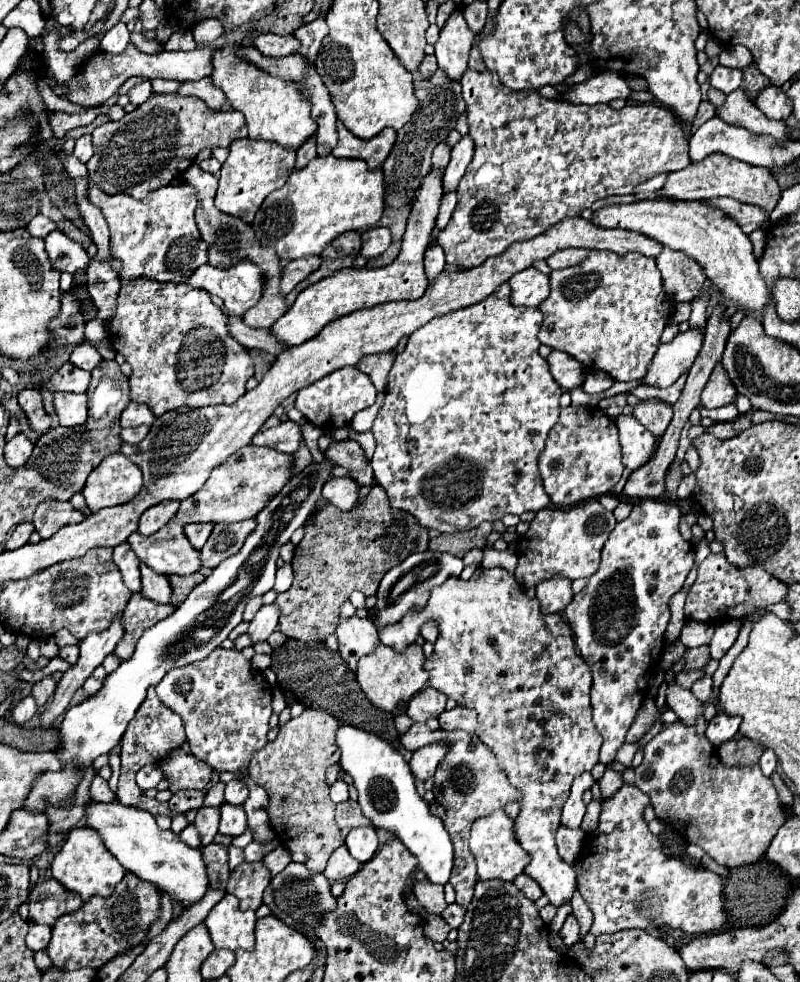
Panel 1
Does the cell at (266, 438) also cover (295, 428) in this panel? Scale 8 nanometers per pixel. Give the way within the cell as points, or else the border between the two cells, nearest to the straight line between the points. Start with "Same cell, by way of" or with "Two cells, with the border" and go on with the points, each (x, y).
Same cell, by way of (286, 434)

